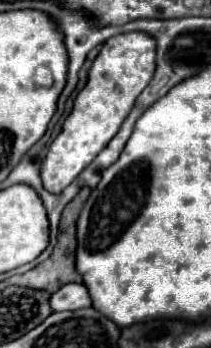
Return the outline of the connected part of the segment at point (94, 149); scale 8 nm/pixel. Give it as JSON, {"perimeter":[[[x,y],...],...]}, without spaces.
{"perimeter":[[[126,32],[112,36],[96,56],[84,90],[76,96],[74,108],[66,118],[62,132],[52,142],[44,162],[42,180],[46,190],[62,192],[74,178],[100,154],[116,136],[130,114],[136,98],[148,86],[156,70],[156,40],[148,32]]]}

